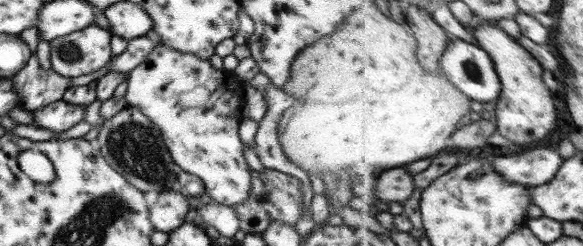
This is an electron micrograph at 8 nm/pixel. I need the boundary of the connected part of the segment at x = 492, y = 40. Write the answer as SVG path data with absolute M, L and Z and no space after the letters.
M496 22L479 24L473 31L478 45L488 52L495 63L497 74L503 84L496 110L500 134L514 144L528 144L546 138L554 130L558 114L552 94L542 78L542 64L522 44L516 42L516 37L502 30Z

